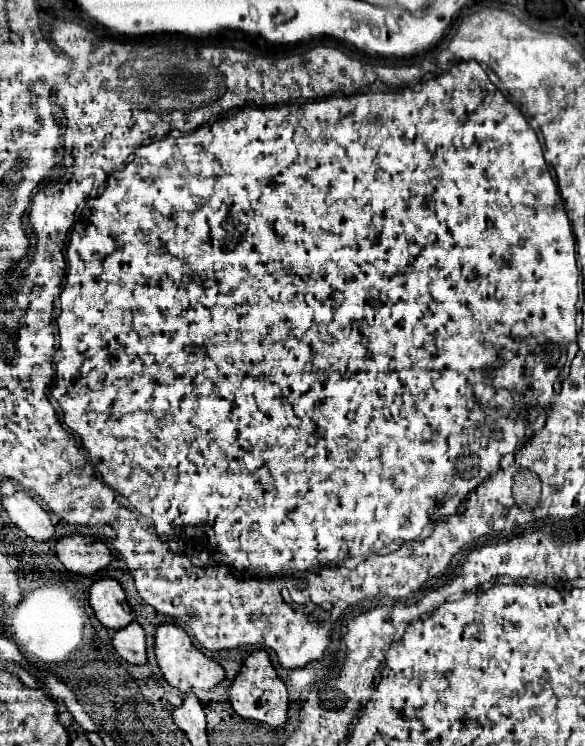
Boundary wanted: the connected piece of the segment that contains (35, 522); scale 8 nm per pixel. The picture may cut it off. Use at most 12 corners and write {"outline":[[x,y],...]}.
{"outline":[[26,491],[2,497],[30,539],[54,541],[50,515]]}

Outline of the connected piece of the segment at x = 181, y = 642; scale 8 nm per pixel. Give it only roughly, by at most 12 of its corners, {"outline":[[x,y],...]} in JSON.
{"outline":[[176,625],[156,629],[164,679],[182,693],[210,691],[224,667]]}

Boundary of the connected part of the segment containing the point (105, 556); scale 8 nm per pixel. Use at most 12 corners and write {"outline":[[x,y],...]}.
{"outline":[[74,533],[56,543],[62,565],[92,577],[112,561],[100,541]]}

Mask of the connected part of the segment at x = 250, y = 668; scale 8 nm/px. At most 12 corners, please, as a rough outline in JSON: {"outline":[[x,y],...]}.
{"outline":[[264,649],[244,659],[230,703],[244,719],[286,725],[288,689]]}

